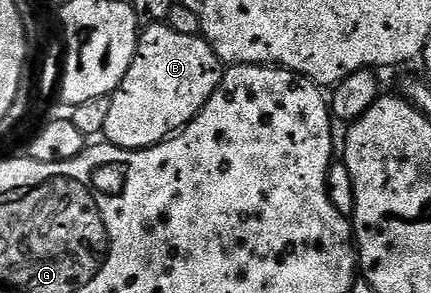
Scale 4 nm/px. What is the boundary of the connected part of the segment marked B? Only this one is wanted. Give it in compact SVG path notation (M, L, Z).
M165 22L146 25L139 33L139 45L129 66L129 74L125 74L121 86L110 95L109 118L105 121L102 139L130 152L157 146L184 128L205 107L223 80L224 71L223 61L202 35L177 34L177 30Z

